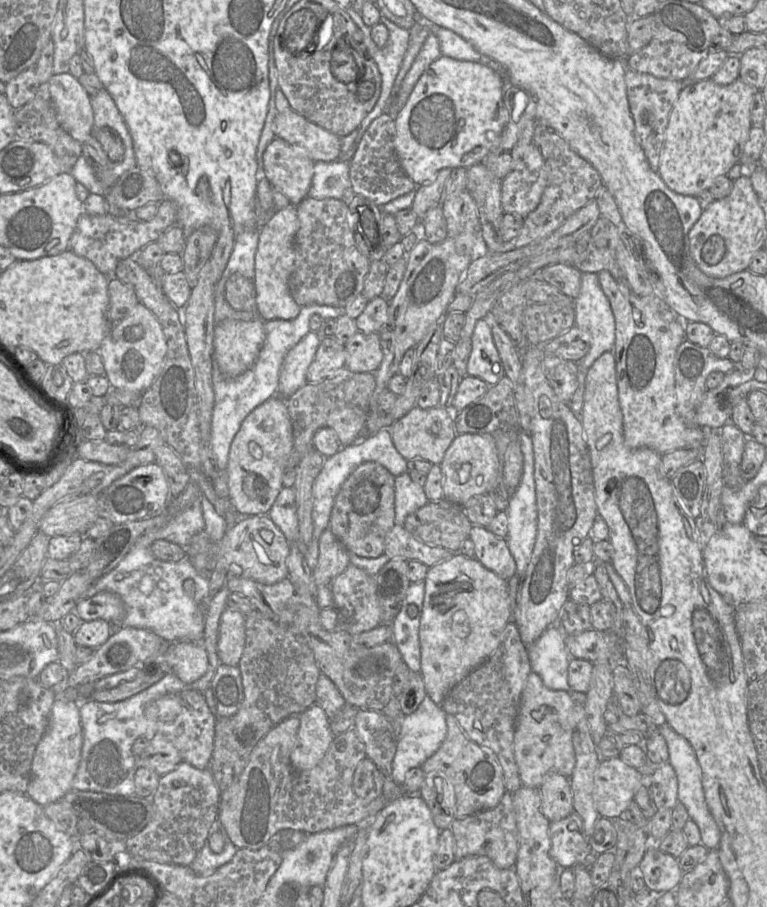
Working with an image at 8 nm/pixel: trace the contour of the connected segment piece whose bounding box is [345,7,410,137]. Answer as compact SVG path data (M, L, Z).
M351 7L345 10L361 30L368 54L377 64L381 75L380 96L373 109L367 114L358 127L357 137L362 137L361 134L366 131L371 122L385 112L387 108L387 100L391 94L394 81L408 48L410 32L381 15L380 22L388 29L389 38L383 48L378 48L371 37L371 27L363 22L361 15Z

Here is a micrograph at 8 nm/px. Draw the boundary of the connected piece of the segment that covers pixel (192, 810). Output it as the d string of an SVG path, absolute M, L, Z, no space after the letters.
M181 762L174 770L160 776L151 801L152 819L138 834L125 840L127 851L145 860L190 866L218 820L220 790L212 772L209 768L198 769Z

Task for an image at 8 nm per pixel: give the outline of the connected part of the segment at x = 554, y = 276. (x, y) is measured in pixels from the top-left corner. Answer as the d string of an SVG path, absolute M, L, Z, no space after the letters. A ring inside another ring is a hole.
M557 263L542 268L535 278L544 280L562 294L576 299L580 291L581 274L572 264Z

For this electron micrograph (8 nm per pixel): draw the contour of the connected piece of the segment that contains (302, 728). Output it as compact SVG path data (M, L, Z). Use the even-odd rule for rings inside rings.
M317 703L300 714L299 722L290 760L295 770L304 771L312 769L321 761L335 736L329 718Z

